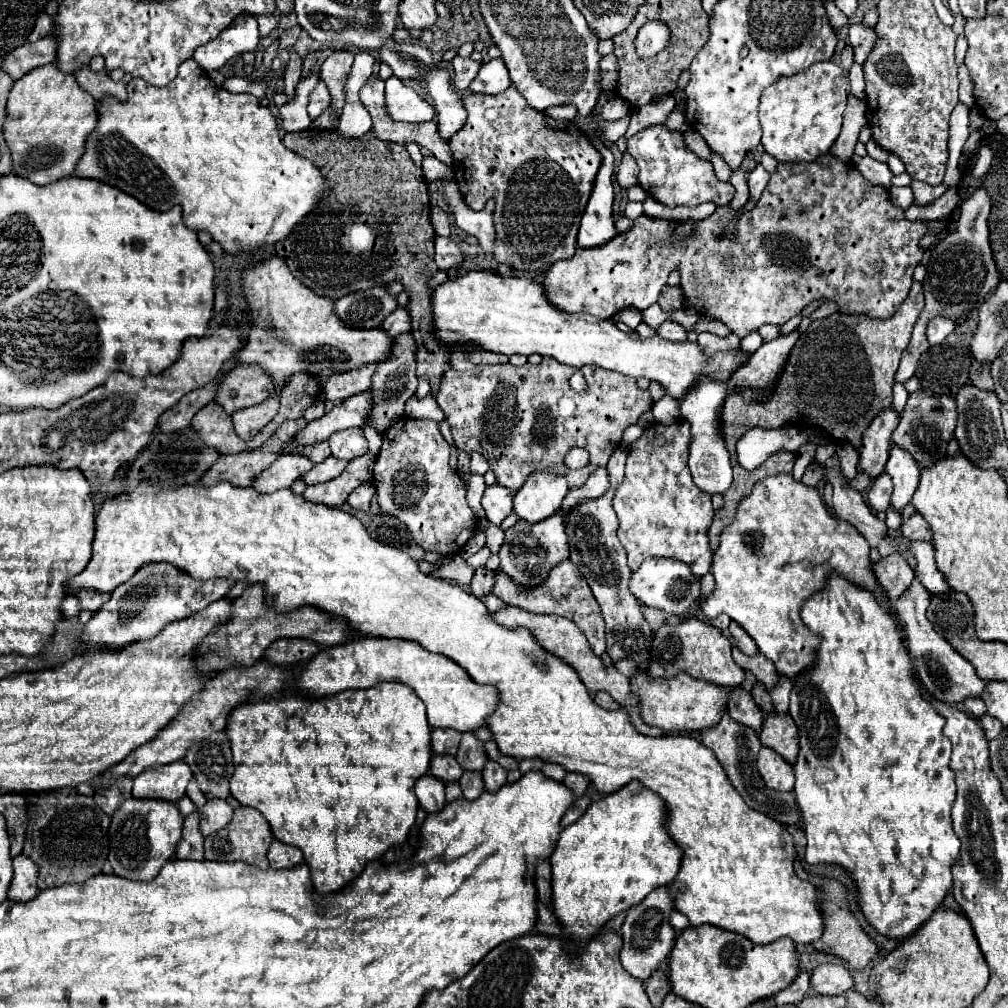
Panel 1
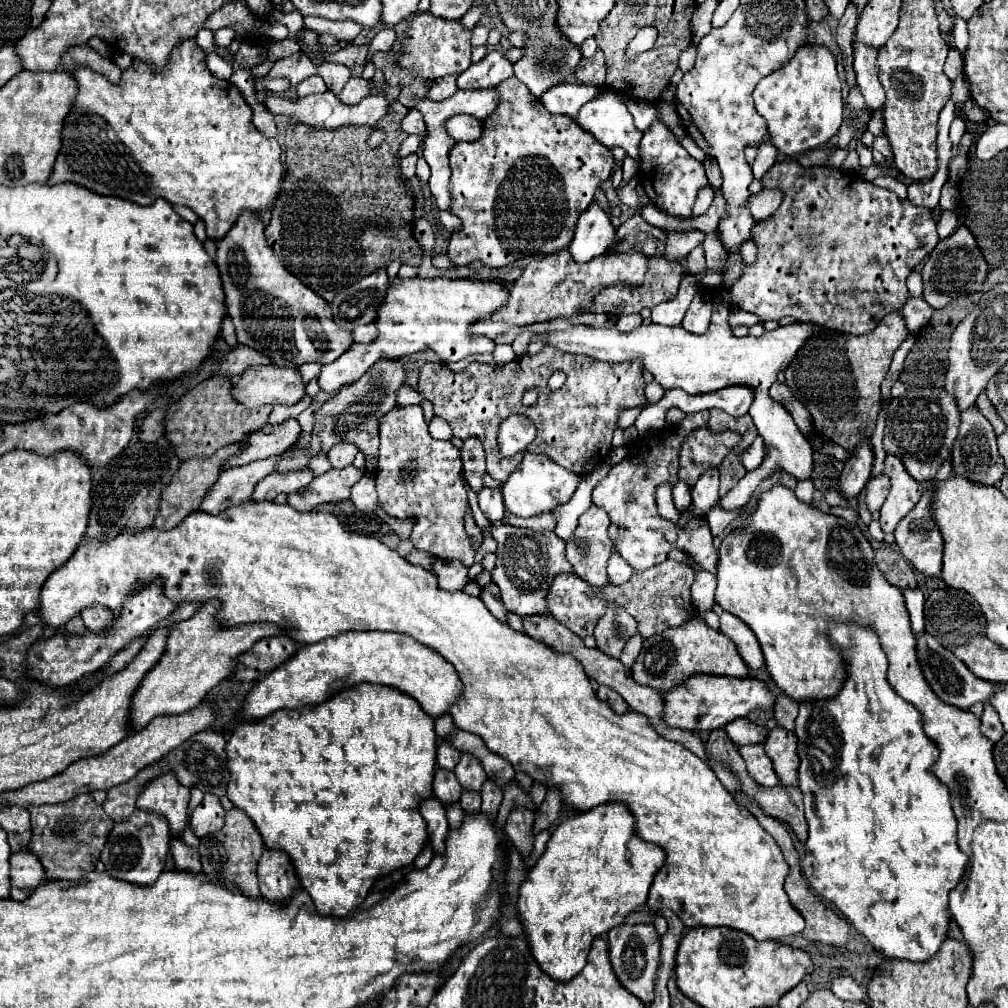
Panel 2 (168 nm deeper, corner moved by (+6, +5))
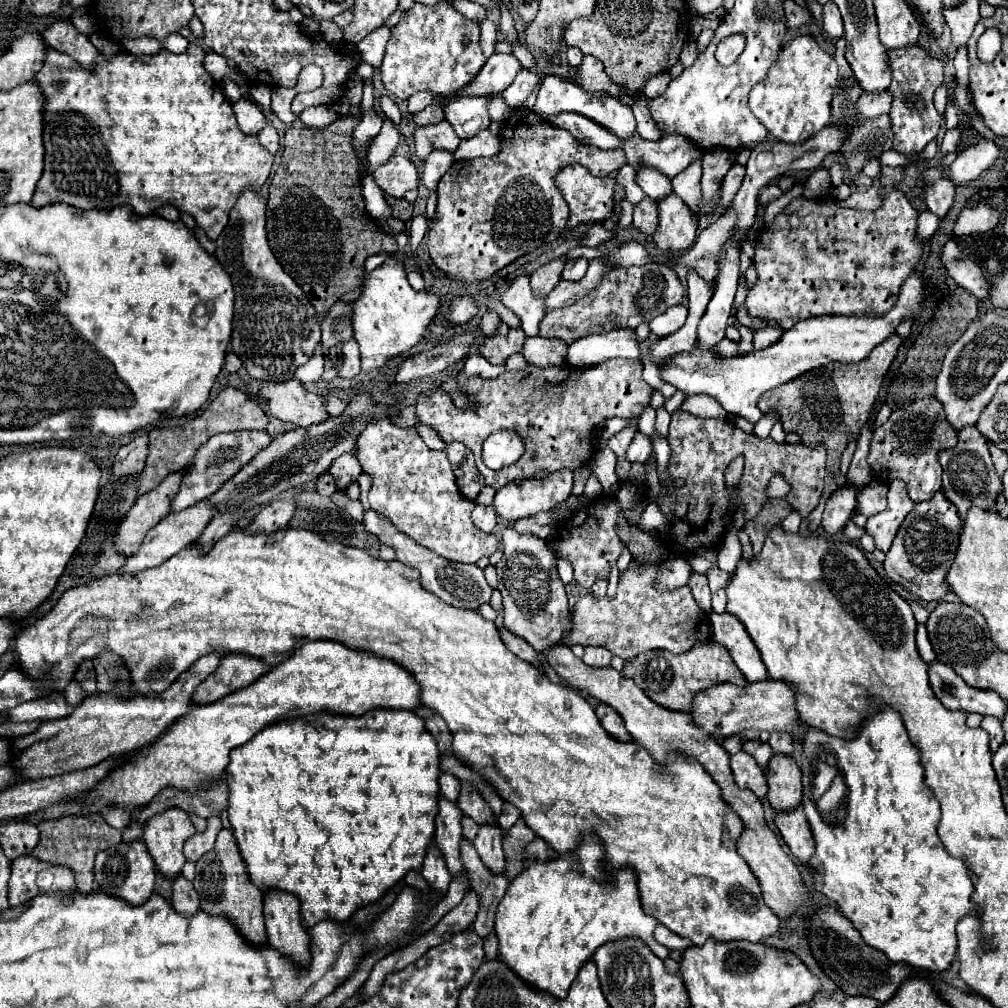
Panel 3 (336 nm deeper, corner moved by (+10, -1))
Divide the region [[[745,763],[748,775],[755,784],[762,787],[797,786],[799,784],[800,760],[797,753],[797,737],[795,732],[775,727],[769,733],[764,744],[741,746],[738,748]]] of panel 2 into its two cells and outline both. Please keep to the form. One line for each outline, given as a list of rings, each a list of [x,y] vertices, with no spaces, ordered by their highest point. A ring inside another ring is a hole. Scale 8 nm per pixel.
[[[777,726],[768,733],[763,747],[773,763],[776,776],[779,777],[779,785],[797,786],[800,760],[795,732]]]
[[[763,744],[741,746],[738,751],[744,760],[748,775],[752,777],[755,784],[769,788],[779,785],[779,777],[774,772],[773,763],[766,755]]]

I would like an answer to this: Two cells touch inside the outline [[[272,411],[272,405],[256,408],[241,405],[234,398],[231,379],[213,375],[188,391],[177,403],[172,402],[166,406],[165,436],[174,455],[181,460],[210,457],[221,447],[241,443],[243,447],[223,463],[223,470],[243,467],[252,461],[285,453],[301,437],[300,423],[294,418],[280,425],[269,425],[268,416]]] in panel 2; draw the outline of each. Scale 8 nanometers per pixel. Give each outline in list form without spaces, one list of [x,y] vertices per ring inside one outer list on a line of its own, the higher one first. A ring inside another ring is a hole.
[[[213,375],[188,391],[177,403],[172,402],[166,406],[165,436],[178,459],[210,457],[221,447],[239,444],[246,435],[267,425],[272,411],[272,405],[256,408],[241,405],[234,398],[231,379]]]
[[[288,419],[280,425],[264,425],[261,429],[246,435],[242,448],[223,463],[223,470],[243,467],[252,461],[279,456],[301,437],[301,426],[296,419]]]

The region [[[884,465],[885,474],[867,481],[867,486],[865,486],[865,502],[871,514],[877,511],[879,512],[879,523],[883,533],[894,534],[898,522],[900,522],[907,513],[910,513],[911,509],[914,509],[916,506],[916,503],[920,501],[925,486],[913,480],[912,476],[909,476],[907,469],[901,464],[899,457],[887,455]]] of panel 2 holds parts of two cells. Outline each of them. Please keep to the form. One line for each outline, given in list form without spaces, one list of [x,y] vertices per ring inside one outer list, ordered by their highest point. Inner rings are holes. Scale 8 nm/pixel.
[[[887,455],[884,465],[891,487],[888,498],[879,509],[879,523],[883,533],[894,534],[898,522],[920,501],[925,486],[909,476],[899,457]]]
[[[886,474],[876,476],[874,479],[867,481],[865,502],[871,514],[879,512],[884,500],[888,498],[890,487],[890,478]]]

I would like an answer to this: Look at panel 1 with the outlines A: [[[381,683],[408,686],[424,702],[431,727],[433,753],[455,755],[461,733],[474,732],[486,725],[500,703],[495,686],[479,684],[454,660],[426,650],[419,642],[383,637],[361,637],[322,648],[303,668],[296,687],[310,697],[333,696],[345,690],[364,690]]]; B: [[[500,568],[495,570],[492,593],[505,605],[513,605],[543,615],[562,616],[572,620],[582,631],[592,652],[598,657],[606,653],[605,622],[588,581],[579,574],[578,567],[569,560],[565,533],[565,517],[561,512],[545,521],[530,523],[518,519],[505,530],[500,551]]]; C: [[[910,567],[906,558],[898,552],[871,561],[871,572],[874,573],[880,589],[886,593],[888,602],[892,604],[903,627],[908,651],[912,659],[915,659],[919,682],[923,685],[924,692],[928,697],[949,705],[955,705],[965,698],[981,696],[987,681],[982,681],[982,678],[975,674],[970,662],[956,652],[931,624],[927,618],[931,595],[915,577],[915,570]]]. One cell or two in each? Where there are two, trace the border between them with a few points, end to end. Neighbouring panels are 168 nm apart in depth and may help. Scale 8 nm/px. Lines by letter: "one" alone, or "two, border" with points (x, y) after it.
A: two, border (431, 729), (444, 727), (461, 732)
B: two, border (568, 559), (556, 562), (548, 570), (546, 577), (533, 586), (522, 585), (499, 569)
C: two, border (914, 576), (909, 585), (892, 603)

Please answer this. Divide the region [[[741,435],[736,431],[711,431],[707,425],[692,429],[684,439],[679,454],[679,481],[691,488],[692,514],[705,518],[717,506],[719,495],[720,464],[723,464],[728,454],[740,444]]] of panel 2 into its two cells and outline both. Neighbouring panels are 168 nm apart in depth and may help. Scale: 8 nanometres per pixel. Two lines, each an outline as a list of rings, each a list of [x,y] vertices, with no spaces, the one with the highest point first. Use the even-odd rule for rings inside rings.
[[[707,425],[692,429],[680,447],[679,481],[694,487],[709,469],[720,468],[740,441],[741,435],[736,431],[711,431]]]
[[[719,468],[709,469],[700,477],[694,487],[691,487],[692,514],[699,518],[705,518],[708,513],[717,506],[719,495],[720,474]]]

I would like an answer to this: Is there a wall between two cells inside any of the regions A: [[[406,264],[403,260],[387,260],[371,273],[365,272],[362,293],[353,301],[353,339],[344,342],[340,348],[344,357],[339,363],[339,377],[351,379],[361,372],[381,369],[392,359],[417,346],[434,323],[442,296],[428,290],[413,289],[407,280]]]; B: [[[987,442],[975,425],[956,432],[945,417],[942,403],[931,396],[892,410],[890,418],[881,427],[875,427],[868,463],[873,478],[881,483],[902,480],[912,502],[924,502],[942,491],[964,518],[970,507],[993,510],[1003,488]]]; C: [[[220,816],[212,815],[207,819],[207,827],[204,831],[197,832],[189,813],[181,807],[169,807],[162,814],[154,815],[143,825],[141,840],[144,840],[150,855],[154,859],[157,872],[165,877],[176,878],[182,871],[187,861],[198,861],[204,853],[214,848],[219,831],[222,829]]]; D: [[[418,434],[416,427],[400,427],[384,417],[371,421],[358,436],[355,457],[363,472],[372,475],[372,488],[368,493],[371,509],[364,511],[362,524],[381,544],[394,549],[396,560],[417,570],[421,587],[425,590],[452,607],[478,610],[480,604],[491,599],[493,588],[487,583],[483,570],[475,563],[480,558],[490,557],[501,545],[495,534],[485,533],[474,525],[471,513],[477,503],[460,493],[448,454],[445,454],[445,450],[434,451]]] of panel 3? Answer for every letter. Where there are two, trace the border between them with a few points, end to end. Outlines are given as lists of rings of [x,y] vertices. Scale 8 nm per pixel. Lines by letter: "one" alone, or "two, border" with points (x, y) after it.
A: two, border (353, 337), (358, 346), (361, 371)
B: two, border (957, 432), (954, 446), (943, 449), (938, 454), (942, 470), (941, 490)
C: two, border (196, 832), (182, 846), (182, 852), (187, 860)
D: two, border (371, 509), (385, 516), (421, 546), (434, 550), (443, 558), (474, 564)

